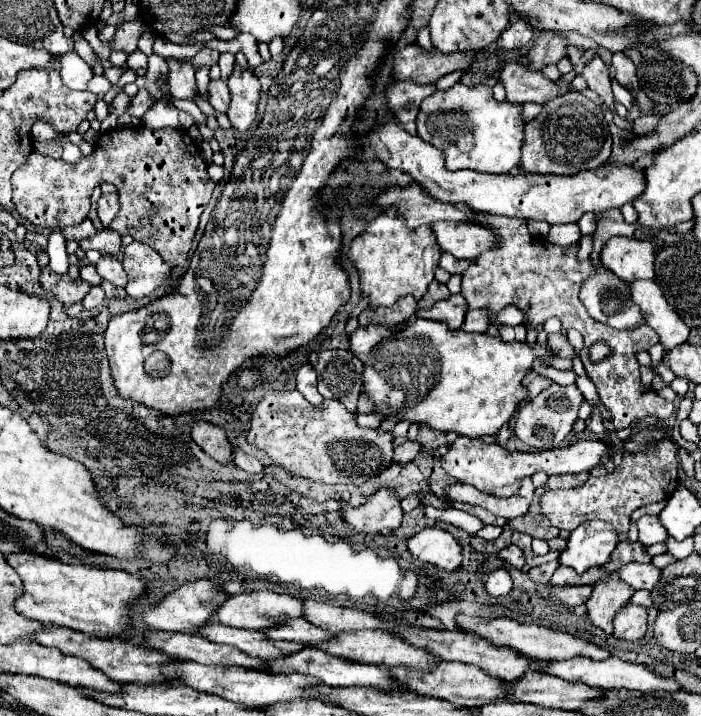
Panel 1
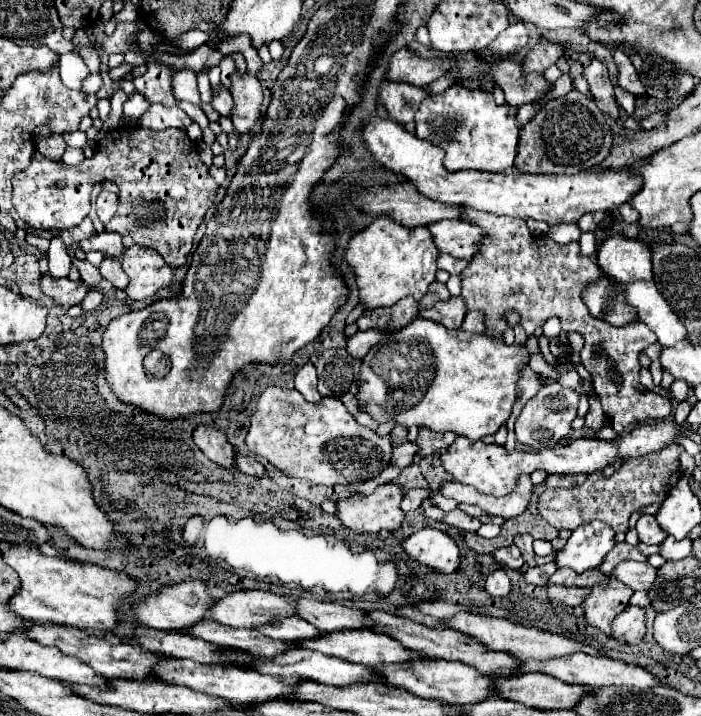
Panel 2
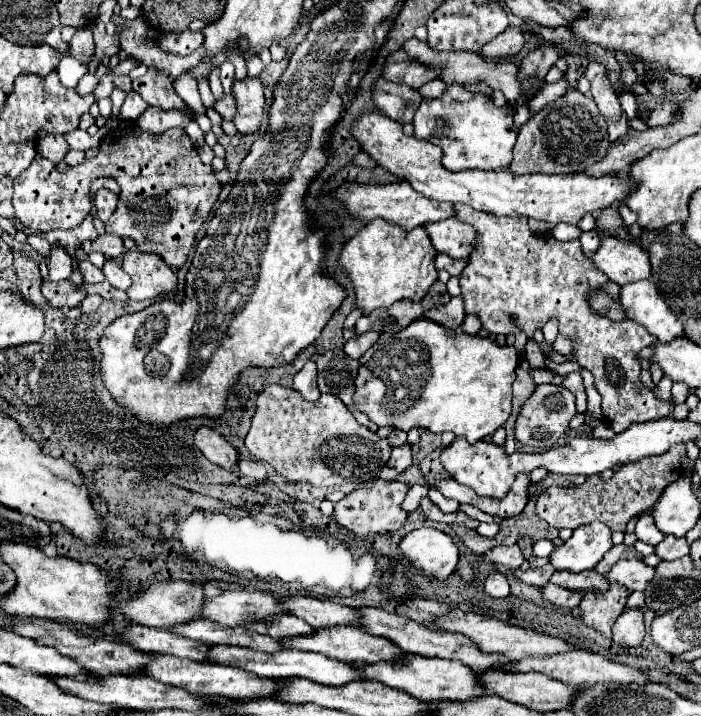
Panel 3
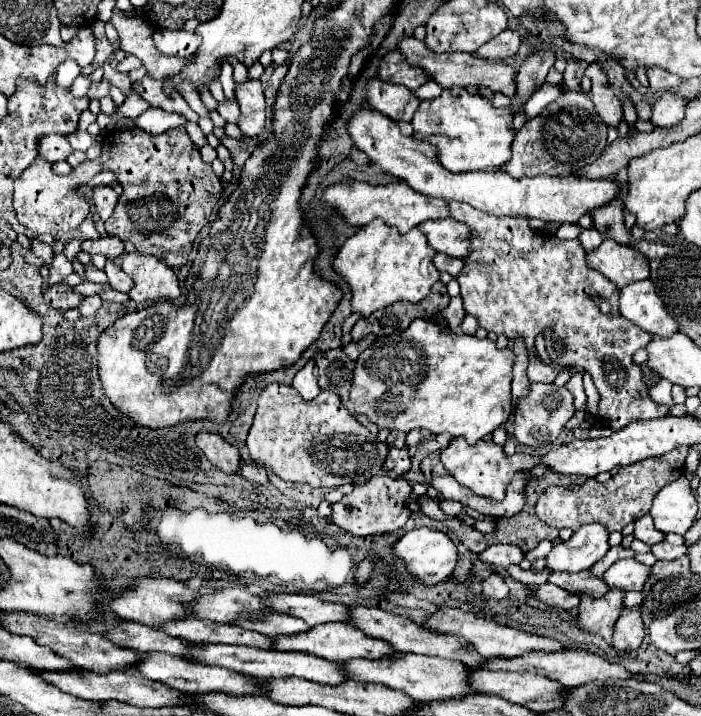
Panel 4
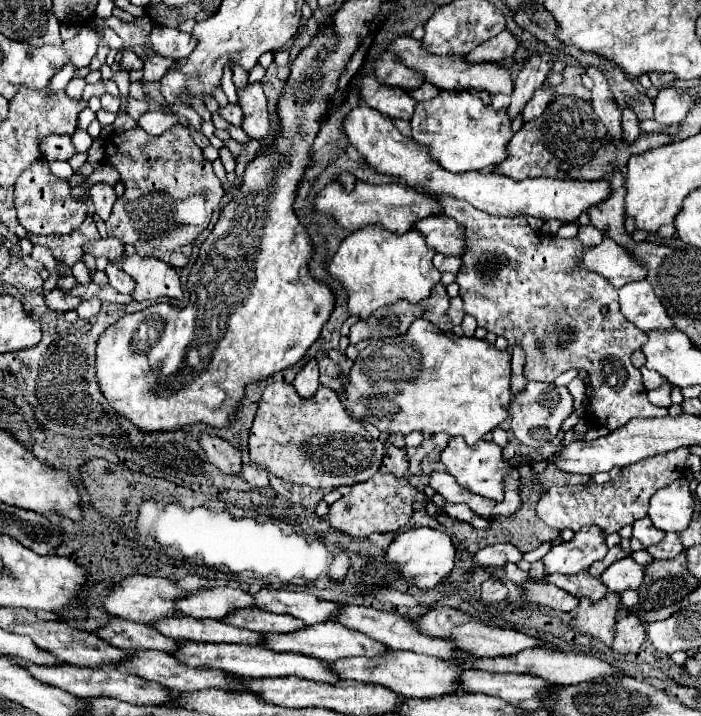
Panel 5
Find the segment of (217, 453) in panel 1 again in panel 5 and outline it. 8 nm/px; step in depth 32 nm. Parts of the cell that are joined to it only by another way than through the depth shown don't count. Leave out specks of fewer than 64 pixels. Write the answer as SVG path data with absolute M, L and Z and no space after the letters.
M206 432L200 434L198 444L206 452L210 464L220 468L224 474L240 474L240 468L242 468L240 452L232 444L228 444L218 436L210 436Z

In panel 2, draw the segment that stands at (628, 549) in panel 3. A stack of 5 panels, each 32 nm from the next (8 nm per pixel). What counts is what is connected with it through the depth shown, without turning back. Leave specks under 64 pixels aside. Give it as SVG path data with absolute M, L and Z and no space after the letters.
M620 542L620 544L616 544L616 548L612 548L612 552L608 554L608 560L604 560L604 564L600 566L600 570L602 570L604 574L610 574L610 572L616 568L616 564L622 562L622 560L646 562L648 556L644 556L644 554L638 550L638 546L630 546L628 542Z

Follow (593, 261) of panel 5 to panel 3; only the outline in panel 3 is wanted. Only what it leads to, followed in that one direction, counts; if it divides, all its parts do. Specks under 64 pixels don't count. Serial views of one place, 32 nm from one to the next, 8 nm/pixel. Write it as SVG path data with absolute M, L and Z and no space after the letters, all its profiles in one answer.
M614 236L604 238L598 252L590 258L596 268L620 286L650 278L650 256L638 242L632 240L620 240Z

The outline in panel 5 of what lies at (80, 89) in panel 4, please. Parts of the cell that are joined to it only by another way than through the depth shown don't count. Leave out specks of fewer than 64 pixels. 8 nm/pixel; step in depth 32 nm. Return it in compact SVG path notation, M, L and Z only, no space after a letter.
M74 78L68 86L66 86L66 90L68 90L68 96L74 96L74 98L82 98L82 92L84 92L84 88L86 88L86 80L84 78Z

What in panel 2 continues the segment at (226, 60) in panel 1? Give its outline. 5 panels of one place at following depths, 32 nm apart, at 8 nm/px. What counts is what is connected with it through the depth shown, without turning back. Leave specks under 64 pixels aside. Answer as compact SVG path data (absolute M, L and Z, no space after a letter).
M224 56L224 58L220 60L220 70L222 70L222 84L224 84L226 88L230 88L230 76L232 76L234 70L236 70L232 56Z

